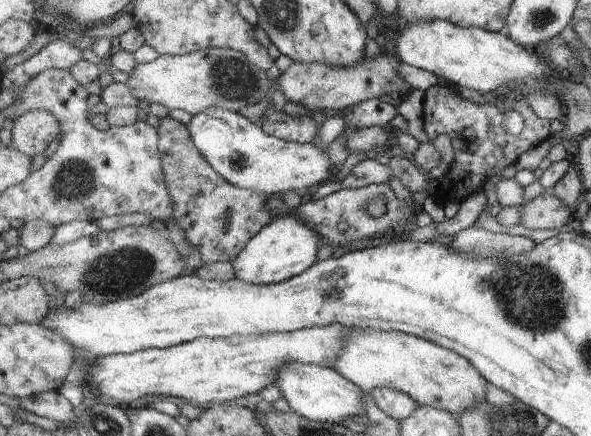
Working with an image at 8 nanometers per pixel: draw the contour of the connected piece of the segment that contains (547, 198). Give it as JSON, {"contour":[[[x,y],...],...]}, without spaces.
{"contour":[[[545,190],[543,195],[523,202],[519,215],[519,225],[531,230],[553,229],[564,225],[572,209],[567,209],[558,197]]]}

